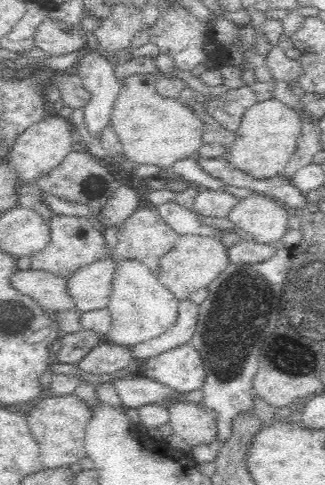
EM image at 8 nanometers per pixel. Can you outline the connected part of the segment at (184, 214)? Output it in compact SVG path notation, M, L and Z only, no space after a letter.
M174 200L155 206L159 216L180 236L189 234L207 234L220 238L221 229L203 225L199 215L191 208L187 209Z

